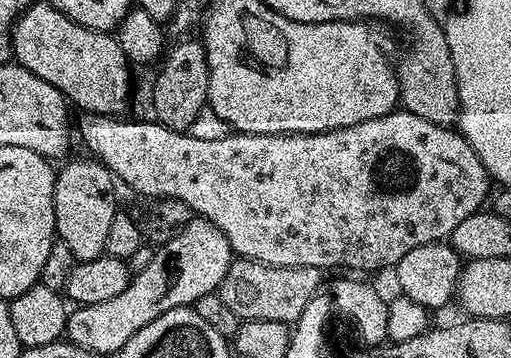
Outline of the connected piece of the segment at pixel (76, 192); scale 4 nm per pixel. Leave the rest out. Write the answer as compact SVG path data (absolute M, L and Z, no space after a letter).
M98 159L89 160L65 160L65 165L59 166L54 183L56 235L58 241L69 248L70 255L76 263L93 261L105 256L110 223L114 223L118 212L115 189L117 186L114 184L111 171Z

